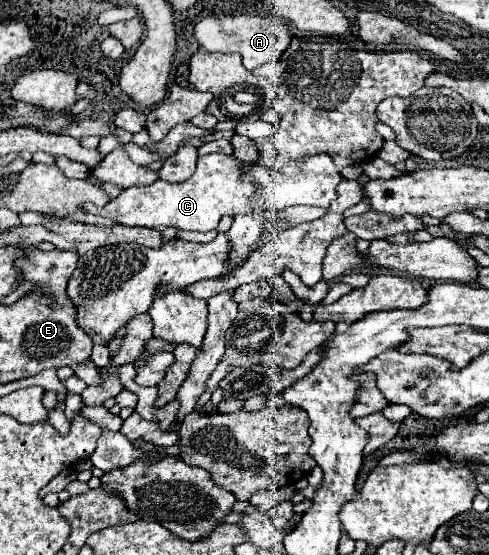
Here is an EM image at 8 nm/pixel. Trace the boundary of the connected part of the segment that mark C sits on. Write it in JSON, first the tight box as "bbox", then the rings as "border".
{"bbox":[85,153,341,231],"border":[[[325,153],[307,157],[303,167],[287,165],[285,169],[267,169],[261,165],[251,165],[243,169],[243,165],[231,155],[201,155],[197,161],[197,171],[189,181],[169,183],[155,181],[151,185],[139,185],[125,189],[117,199],[111,199],[103,209],[95,205],[85,205],[85,211],[99,213],[101,217],[111,217],[121,225],[131,227],[149,227],[149,229],[167,229],[177,227],[185,231],[213,231],[223,215],[247,215],[251,211],[283,211],[291,205],[317,205],[329,207],[329,203],[337,197],[335,187],[339,185],[341,175],[333,163],[333,159]]]}

